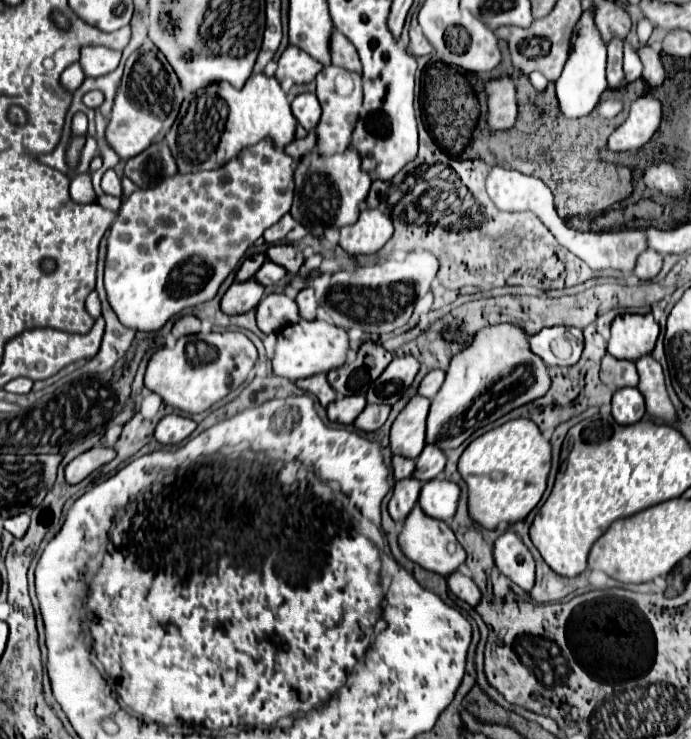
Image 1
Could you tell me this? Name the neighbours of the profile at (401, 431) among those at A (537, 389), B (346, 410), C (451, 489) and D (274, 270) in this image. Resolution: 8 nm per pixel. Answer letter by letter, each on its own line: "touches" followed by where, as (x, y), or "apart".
A: touches (426, 421)
B: apart
C: apart
D: apart

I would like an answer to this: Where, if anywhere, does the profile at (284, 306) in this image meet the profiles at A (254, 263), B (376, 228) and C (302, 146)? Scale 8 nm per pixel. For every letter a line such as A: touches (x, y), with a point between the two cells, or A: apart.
A: apart
B: apart
C: apart

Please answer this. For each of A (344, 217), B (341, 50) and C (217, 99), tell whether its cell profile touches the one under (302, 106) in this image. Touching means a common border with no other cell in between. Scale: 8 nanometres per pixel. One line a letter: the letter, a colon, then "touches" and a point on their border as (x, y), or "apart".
A: apart
B: apart
C: touches (292, 113)

